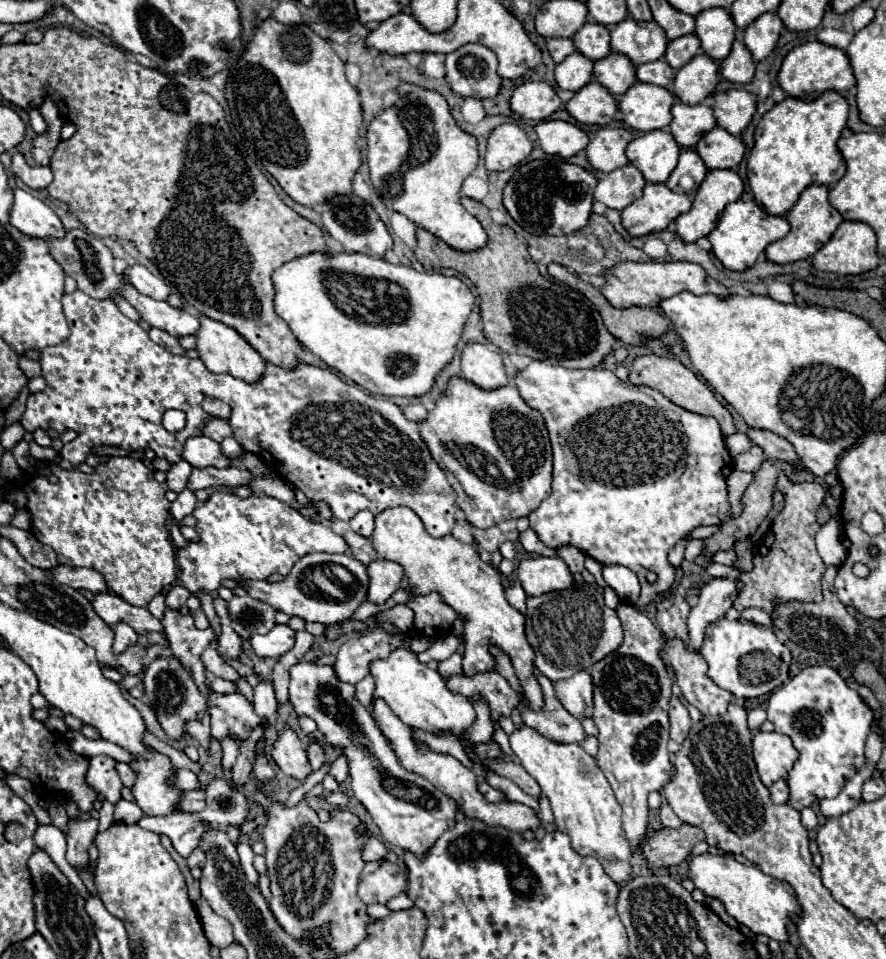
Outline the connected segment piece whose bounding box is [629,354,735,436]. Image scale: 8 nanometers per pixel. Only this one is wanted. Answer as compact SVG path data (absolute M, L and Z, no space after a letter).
M645 354L645 356L637 356L631 364L631 372L629 372L629 382L639 386L639 384L645 384L645 386L651 386L655 390L659 390L663 396L667 396L671 402L675 402L677 406L689 410L689 412L695 412L695 414L703 414L703 416L713 416L719 424L721 424L721 430L725 436L733 434L735 432L735 426L733 426L733 418L731 414L727 412L727 408L715 398L715 394L707 388L705 382L701 382L689 368L685 368L679 360L675 358L661 358L661 356L655 356L655 354Z

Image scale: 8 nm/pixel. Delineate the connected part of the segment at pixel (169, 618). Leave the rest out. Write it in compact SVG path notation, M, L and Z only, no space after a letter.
M191 596L187 600L187 608L189 608L189 616L183 616L181 612L175 612L175 610L165 610L165 618L161 620L165 626L163 634L169 640L169 648L171 648L173 656L177 660L181 660L181 664L187 670L191 670L197 686L203 690L207 686L207 672L205 672L205 666L201 664L199 656L213 640L213 630L195 628L193 616L191 616L191 612L195 612L199 608L199 600L195 596Z

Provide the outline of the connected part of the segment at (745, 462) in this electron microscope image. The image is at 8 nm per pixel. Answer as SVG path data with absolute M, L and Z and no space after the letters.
M753 446L751 450L735 456L735 468L737 470L757 470L761 466L761 462L765 460L765 454L759 446Z

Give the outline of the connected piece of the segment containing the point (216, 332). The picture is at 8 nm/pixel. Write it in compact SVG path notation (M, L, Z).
M199 316L199 322L201 326L195 334L197 336L195 350L199 352L199 358L211 372L227 372L245 382L257 382L261 378L265 370L265 360L235 328L229 328L227 324L221 324L209 316Z

